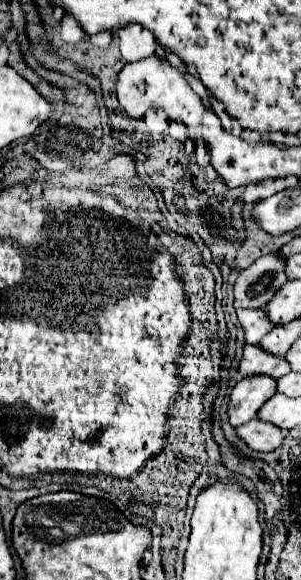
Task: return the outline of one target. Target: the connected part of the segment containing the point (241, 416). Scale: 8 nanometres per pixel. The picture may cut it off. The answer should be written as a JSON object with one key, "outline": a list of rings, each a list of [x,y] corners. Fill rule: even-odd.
{"outline":[[[255,375],[241,379],[229,395],[227,421],[233,427],[251,421],[257,415],[259,407],[273,395],[275,395],[275,381],[271,377]]]}

